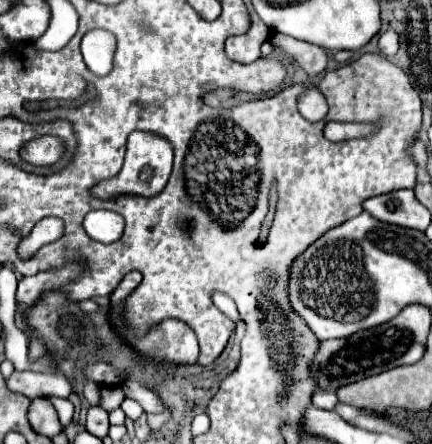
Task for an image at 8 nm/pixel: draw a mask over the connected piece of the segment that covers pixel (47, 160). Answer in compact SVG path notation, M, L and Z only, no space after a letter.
M39 137L29 141L23 149L21 149L21 157L37 167L47 167L53 165L55 161L59 161L63 155L63 143L55 137Z

